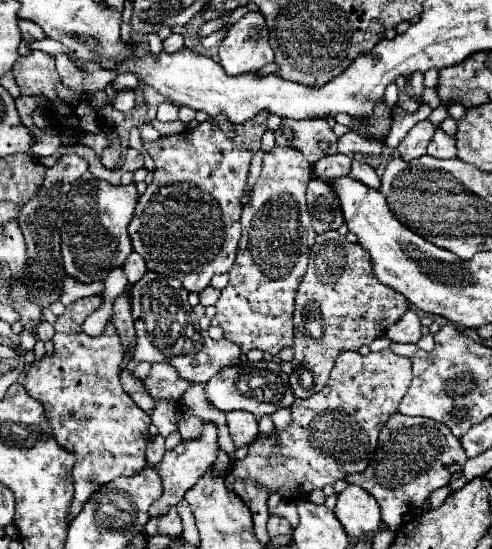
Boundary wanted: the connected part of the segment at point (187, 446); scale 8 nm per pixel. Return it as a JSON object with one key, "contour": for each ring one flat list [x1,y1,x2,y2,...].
{"contour":[[203,422,203,432,201,432,199,438,195,438,195,440,183,440,171,452,165,452,163,460,159,462,159,474,161,474,161,480,163,480,163,494,161,494,159,500,155,500,155,504,151,504,151,508,149,508,151,516,161,516,161,514,169,512,183,498,183,494,193,484,197,484,197,480,215,464,217,454,219,454,217,430,219,428,215,428,215,424]]}

